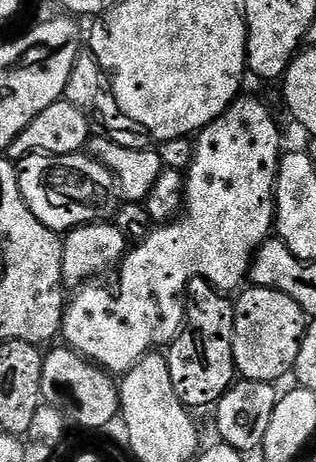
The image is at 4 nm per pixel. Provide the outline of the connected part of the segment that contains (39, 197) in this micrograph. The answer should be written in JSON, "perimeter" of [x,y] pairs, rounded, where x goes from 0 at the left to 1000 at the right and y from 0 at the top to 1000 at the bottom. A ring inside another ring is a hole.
{"perimeter":[[[263,329],[161,340],[142,331],[95,331],[57,353],[63,411],[108,465],[146,491],[206,506],[253,487],[301,478],[354,478],[367,450],[386,444],[367,405],[367,383],[335,359]]]}

